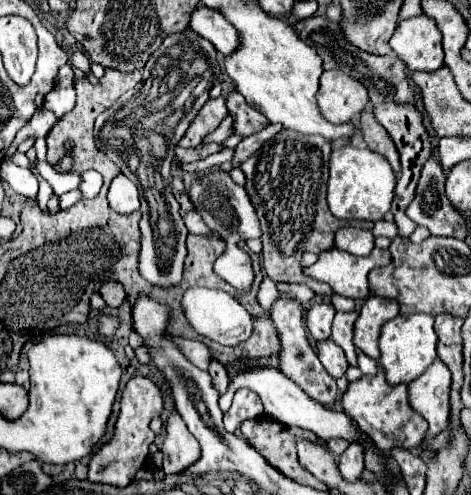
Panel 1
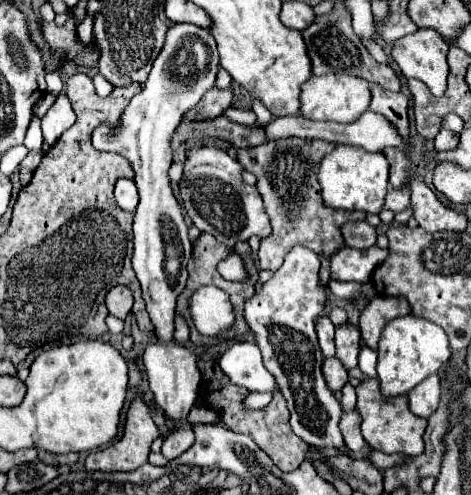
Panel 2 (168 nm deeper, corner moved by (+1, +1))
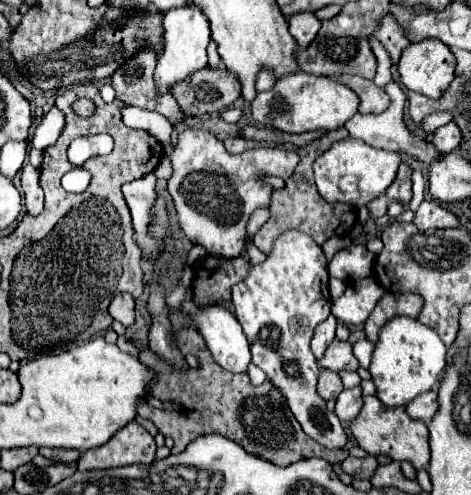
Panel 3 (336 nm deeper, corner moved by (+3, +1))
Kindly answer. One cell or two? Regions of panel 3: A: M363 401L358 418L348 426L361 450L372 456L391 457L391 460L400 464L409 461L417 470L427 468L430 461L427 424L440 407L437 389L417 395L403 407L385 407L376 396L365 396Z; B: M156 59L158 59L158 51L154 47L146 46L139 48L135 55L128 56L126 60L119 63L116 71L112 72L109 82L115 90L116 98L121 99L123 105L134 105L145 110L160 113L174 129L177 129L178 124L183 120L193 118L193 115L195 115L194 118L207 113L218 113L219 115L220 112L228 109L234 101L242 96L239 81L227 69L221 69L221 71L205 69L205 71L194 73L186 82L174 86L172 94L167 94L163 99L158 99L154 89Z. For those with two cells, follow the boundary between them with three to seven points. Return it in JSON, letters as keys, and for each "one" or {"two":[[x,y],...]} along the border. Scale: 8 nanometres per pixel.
{"A":{"two":[[405,406],[404,410],[410,416],[418,418],[426,424]]},"B":{"two":[[172,93],[178,106],[190,117]]}}

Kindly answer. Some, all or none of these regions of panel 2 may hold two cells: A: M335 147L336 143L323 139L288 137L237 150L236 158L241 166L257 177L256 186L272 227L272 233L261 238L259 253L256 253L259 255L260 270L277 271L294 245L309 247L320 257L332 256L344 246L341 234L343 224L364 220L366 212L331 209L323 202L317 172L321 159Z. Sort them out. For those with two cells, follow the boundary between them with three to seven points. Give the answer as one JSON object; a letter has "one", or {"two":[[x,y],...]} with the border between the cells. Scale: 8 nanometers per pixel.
{"A":"one"}

